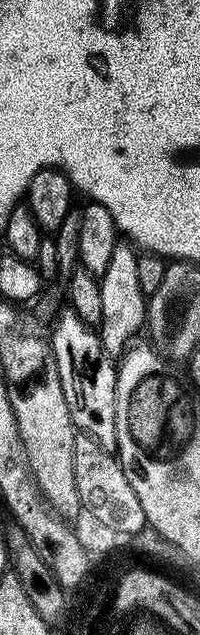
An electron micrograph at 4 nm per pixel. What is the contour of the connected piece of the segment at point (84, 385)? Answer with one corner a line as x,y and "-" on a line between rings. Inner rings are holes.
72,307
57,317
51,329
53,358
57,360
59,383
63,383
63,399
67,399
67,411
71,411
74,426
80,432
94,437
110,451
116,450
115,391
117,390
117,365
103,347
98,330
83,323

